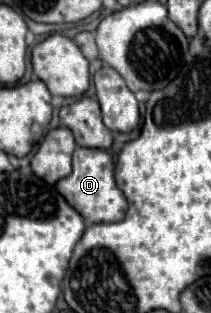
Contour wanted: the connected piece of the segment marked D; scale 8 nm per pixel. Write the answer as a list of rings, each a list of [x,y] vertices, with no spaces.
[[[78,147],[72,157],[72,173],[56,183],[56,189],[64,199],[88,221],[88,223],[110,223],[122,221],[128,209],[124,193],[114,181],[114,163],[104,149]]]

